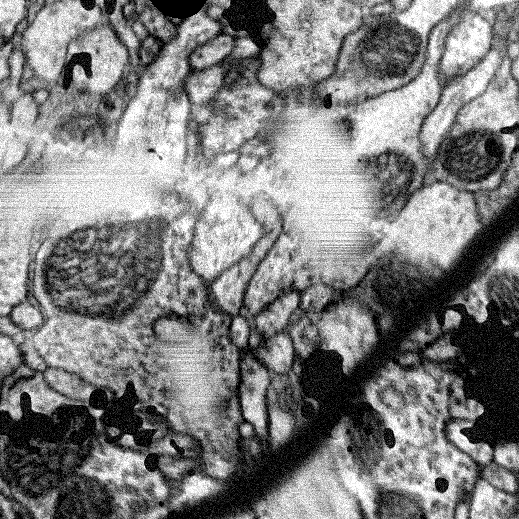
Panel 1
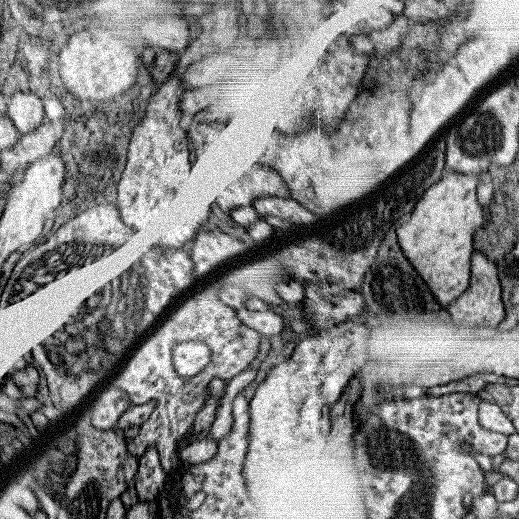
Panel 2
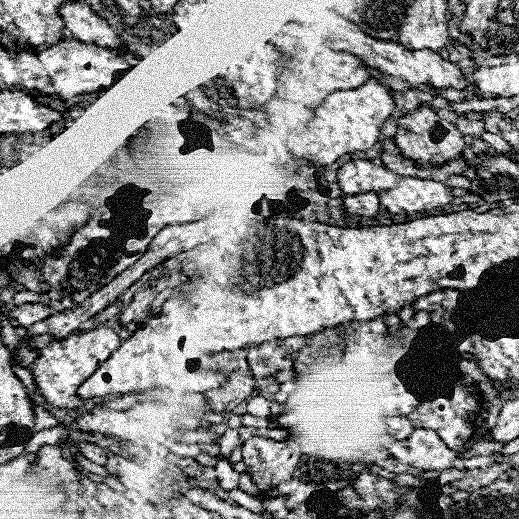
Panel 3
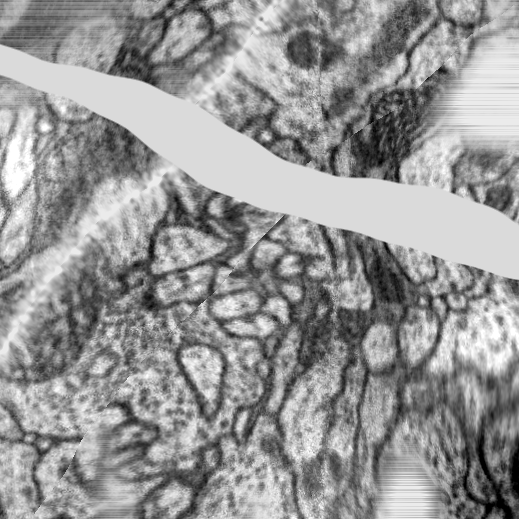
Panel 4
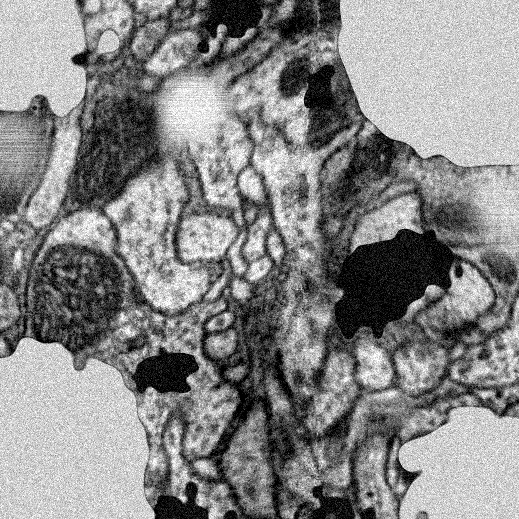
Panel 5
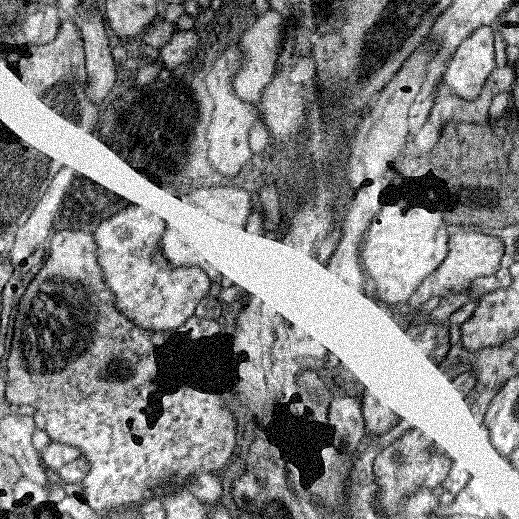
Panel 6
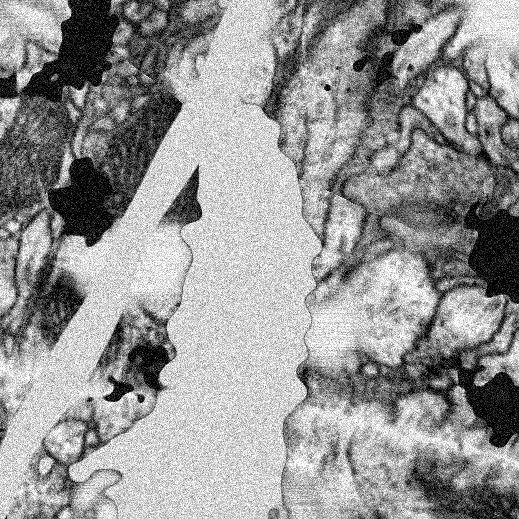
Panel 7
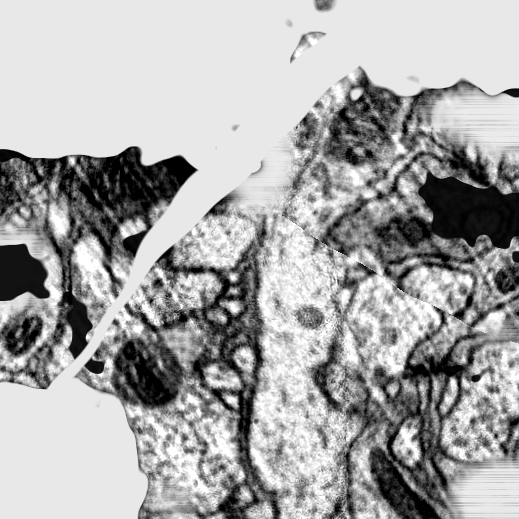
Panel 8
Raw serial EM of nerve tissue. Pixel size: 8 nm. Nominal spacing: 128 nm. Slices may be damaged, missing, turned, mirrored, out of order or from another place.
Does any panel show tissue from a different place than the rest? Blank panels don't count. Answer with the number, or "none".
3

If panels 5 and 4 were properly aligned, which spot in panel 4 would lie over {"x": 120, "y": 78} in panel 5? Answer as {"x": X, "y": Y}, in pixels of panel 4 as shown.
{"x": 92, "y": 131}

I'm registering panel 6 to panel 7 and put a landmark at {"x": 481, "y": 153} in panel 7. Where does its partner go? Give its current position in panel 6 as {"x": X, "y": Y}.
{"x": 498, "y": 131}

